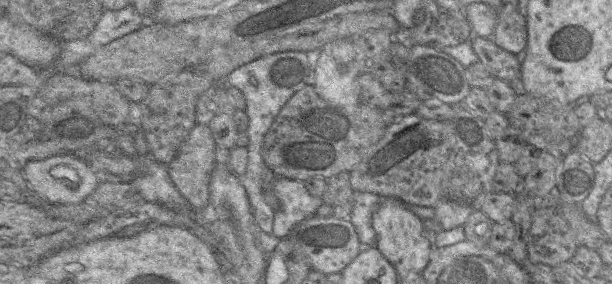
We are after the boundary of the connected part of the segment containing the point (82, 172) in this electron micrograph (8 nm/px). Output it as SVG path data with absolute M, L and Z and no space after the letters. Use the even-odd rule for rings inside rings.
M56 155L26 163L22 173L29 185L51 202L74 204L83 202L98 185L98 179L88 164L71 155Z

